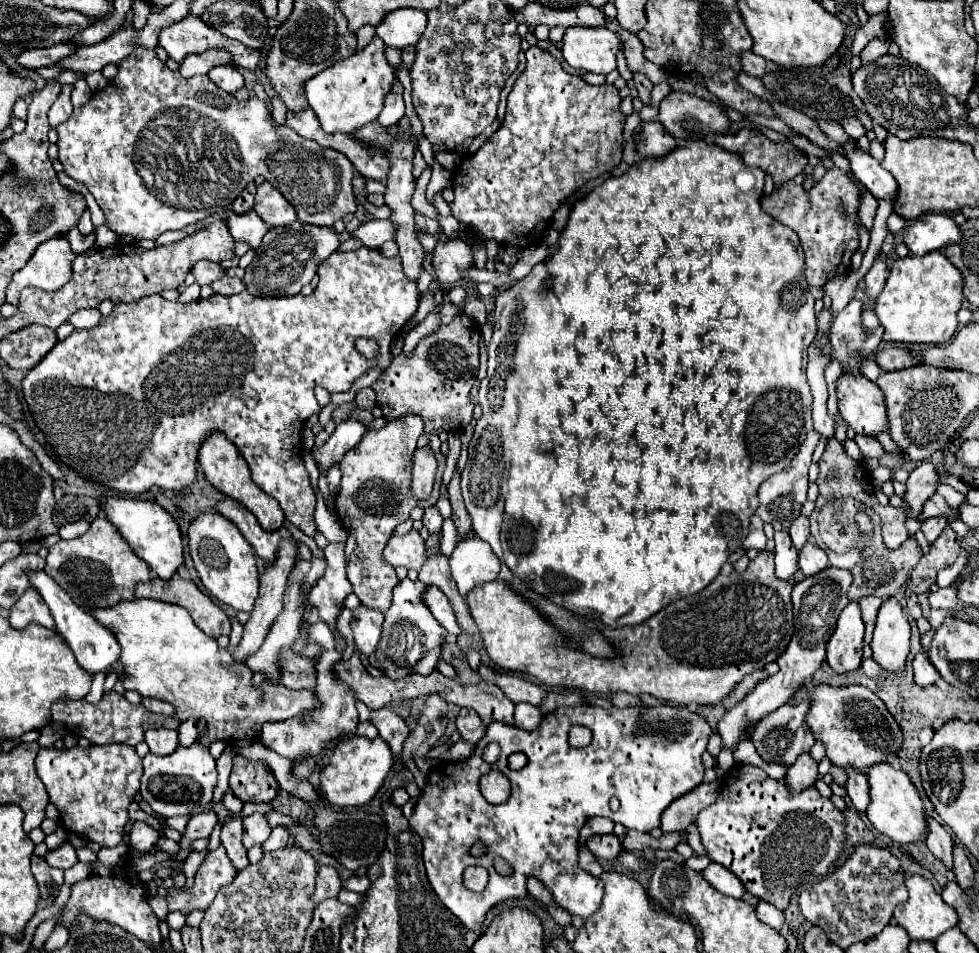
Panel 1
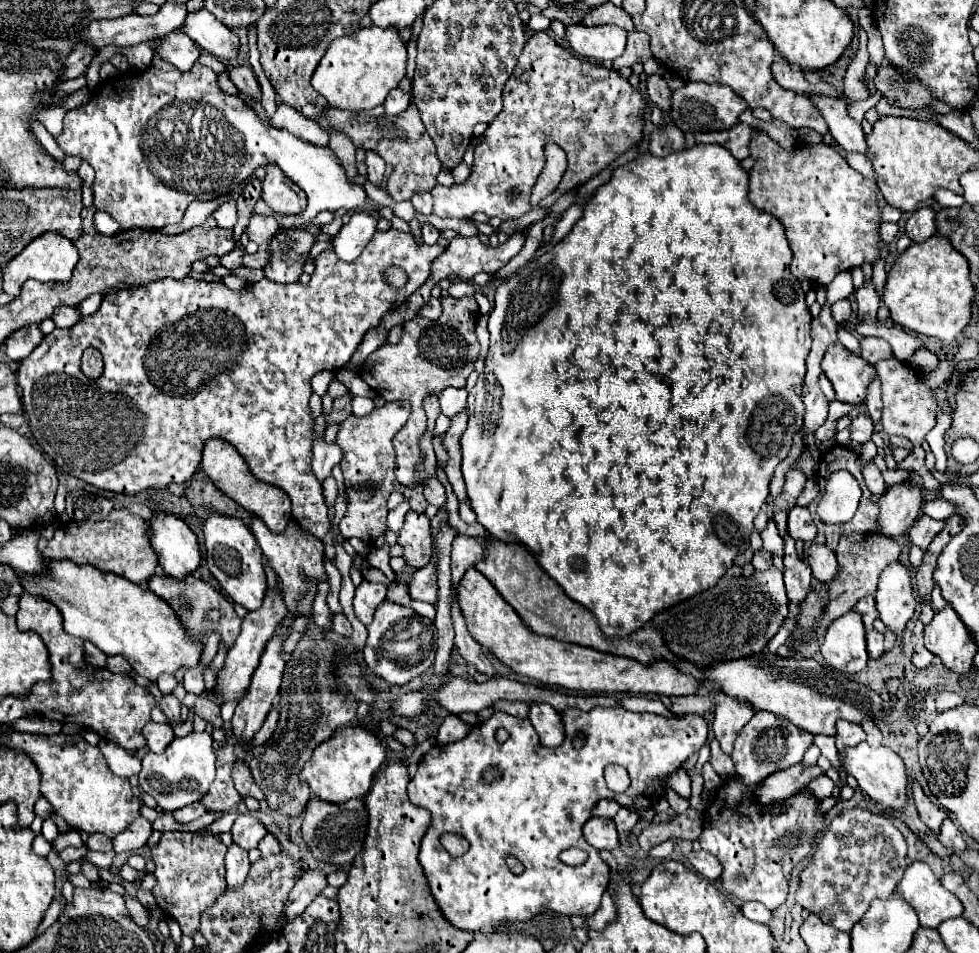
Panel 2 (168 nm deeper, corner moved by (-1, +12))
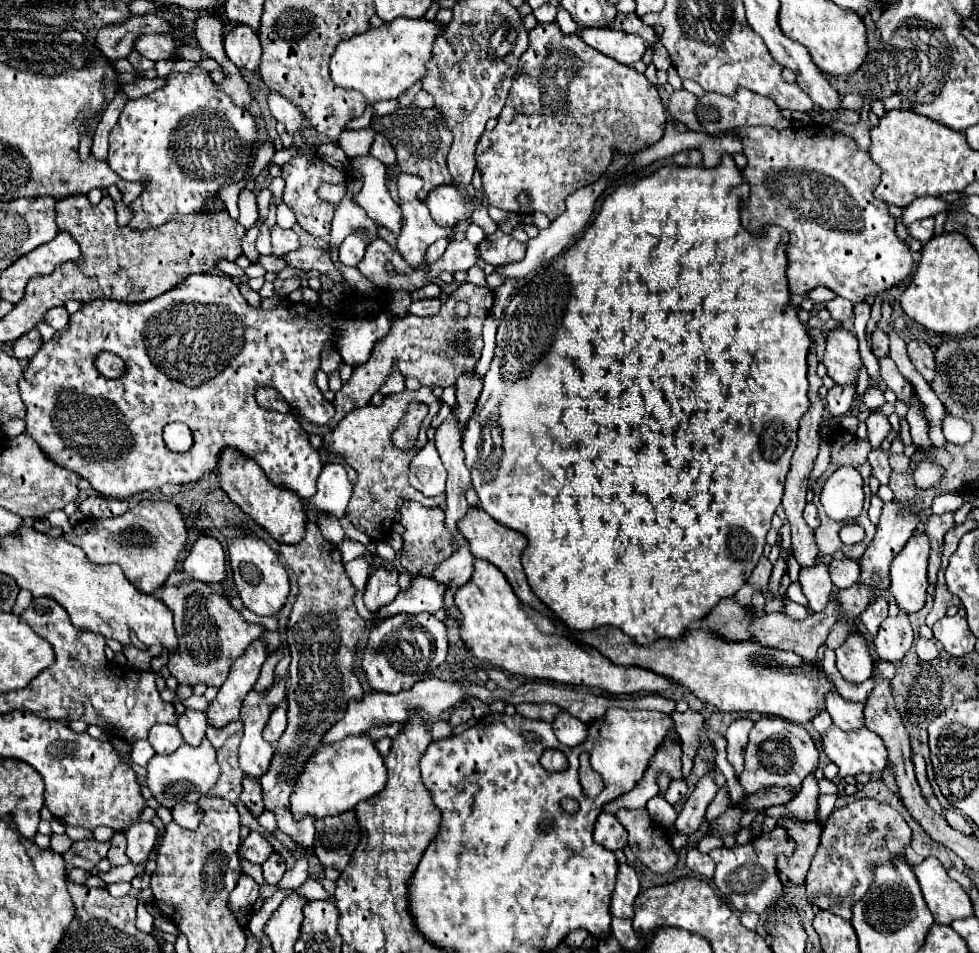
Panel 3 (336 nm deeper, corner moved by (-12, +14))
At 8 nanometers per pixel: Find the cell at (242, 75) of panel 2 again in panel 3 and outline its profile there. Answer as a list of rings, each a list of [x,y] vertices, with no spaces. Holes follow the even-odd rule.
[[[270,92],[268,94],[268,106],[270,106],[272,116],[286,126],[288,134],[294,136],[296,132],[302,130],[302,120],[304,120],[302,112],[290,100],[286,100],[282,94]]]

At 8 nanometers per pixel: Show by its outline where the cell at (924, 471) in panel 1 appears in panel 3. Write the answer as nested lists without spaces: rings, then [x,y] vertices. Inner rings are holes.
[[[894,500],[884,504],[880,524],[876,526],[876,536],[860,560],[860,568],[862,568],[860,586],[870,586],[874,590],[876,598],[888,590],[888,586],[890,586],[890,562],[904,548],[904,544],[908,542],[908,538],[912,536],[912,532],[916,530],[916,524],[918,524],[918,516],[902,512],[902,508],[904,506],[894,502]]]

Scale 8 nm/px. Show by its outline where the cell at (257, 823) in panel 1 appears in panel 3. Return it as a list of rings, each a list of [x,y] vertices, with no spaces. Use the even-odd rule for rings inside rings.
[[[250,832],[250,836],[246,840],[242,840],[240,848],[238,848],[238,856],[240,860],[248,860],[252,864],[262,864],[266,862],[266,858],[272,854],[272,846],[266,838],[262,838],[258,832]]]

